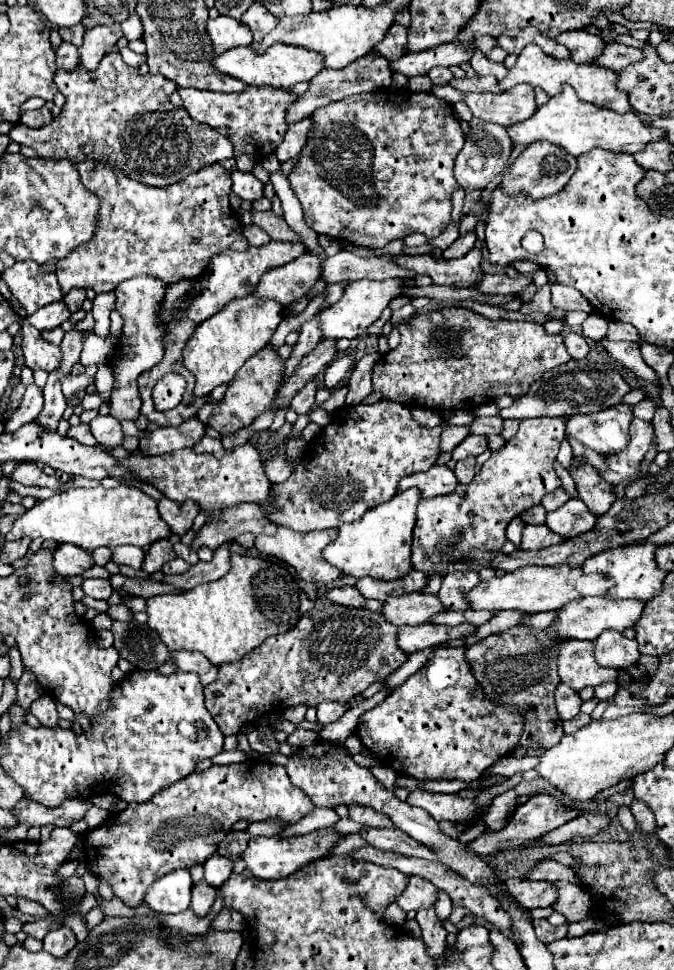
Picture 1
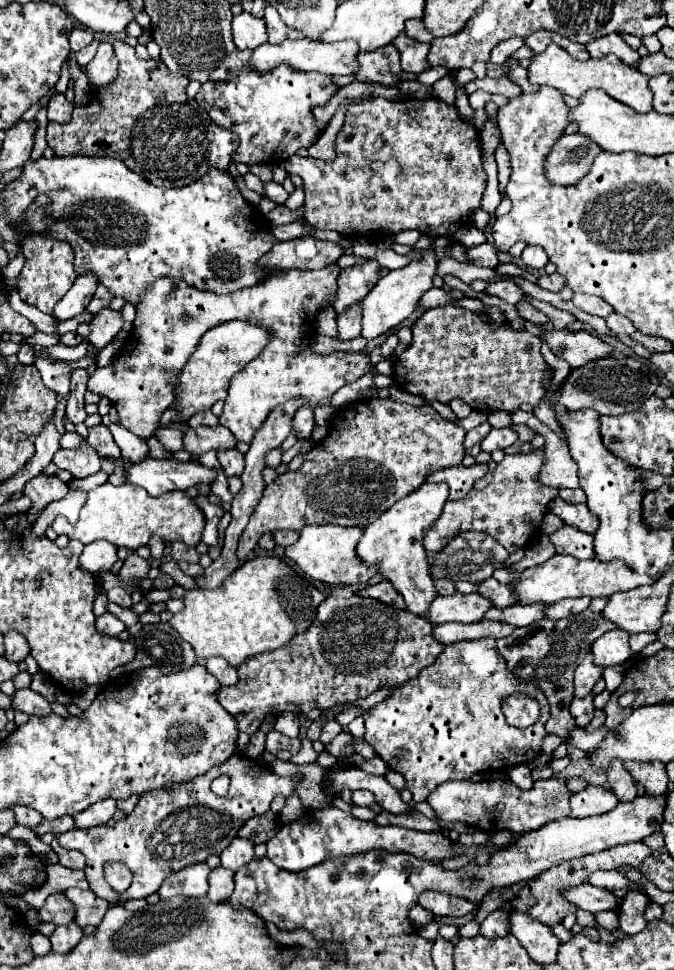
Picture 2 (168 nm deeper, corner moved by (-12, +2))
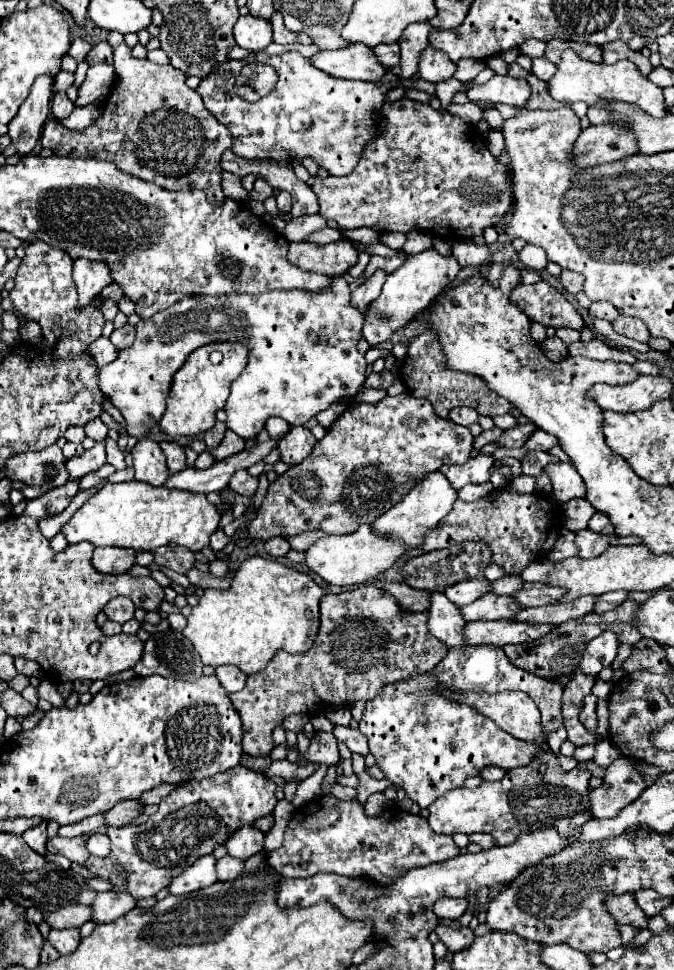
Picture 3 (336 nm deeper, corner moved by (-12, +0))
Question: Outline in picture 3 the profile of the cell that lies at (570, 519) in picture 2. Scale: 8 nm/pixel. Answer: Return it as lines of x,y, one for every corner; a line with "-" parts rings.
595,512
595,516
589,520
589,528
593,532
603,532
603,534
613,534
613,524
609,524
609,518
601,512

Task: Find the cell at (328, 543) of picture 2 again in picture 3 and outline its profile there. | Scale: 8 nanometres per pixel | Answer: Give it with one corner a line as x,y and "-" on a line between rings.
361,524
359,530
353,532
353,534
347,534
347,536
325,536
325,538
317,540
305,552
307,554
305,564
313,572
317,572
327,584
351,588
351,586
367,584
377,574
381,574
387,568
391,568
399,558
403,558
407,554
407,550
409,548
405,548
405,544
401,544
401,540
389,540
387,536
377,536
373,532
371,524

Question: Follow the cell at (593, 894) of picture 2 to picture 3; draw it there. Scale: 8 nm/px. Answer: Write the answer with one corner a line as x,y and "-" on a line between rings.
631,894
609,896
605,906
619,924
629,924
629,926
635,926
639,930
647,928
647,914
637,906
637,902

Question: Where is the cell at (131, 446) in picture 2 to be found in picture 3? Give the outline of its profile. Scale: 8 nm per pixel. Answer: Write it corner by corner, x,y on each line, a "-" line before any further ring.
141,438
131,450
131,454
133,454
135,480
147,482
151,486
163,486
165,480
171,476
165,454
157,442
149,438

